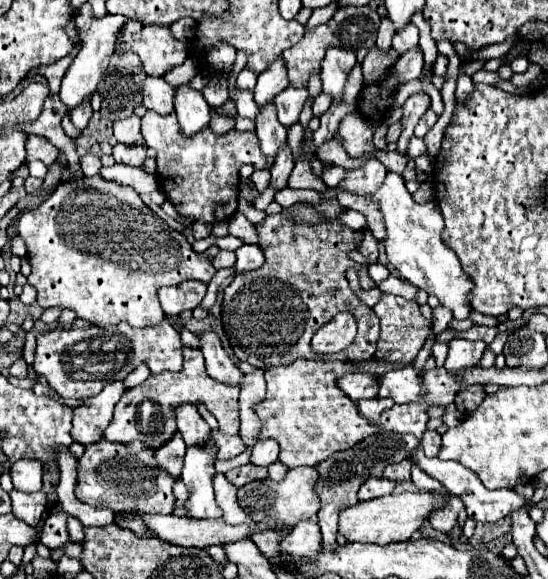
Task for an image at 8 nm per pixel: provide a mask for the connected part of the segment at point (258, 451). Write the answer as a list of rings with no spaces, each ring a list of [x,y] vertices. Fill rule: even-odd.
[[[259,440],[251,450],[251,462],[257,466],[269,466],[277,462],[279,446],[275,440]]]

